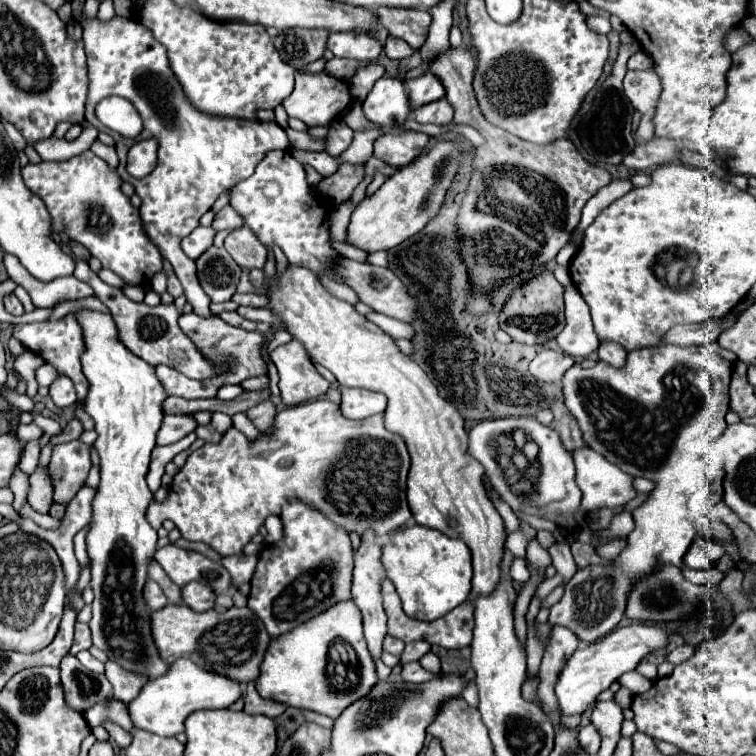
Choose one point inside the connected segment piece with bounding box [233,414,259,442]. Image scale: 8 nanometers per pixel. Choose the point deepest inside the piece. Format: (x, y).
(241, 422)

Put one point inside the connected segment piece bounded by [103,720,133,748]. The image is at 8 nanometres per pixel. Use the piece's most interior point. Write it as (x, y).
(123, 739)

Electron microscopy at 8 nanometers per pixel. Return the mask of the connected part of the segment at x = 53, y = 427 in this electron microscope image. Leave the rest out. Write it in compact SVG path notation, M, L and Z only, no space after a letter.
M32 412L31 414L33 416L33 423L35 423L43 431L45 431L45 433L57 434L57 432L59 432L59 430L61 430L61 426L59 425L59 422L57 422L57 420L43 417L42 415L40 415L36 412Z

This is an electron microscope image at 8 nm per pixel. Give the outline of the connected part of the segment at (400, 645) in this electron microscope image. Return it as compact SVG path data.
M387 636L387 638L383 640L383 650L391 652L391 654L395 654L395 656L401 656L403 648L405 648L405 642L403 642L403 640L397 640L397 638L393 638L393 636Z

